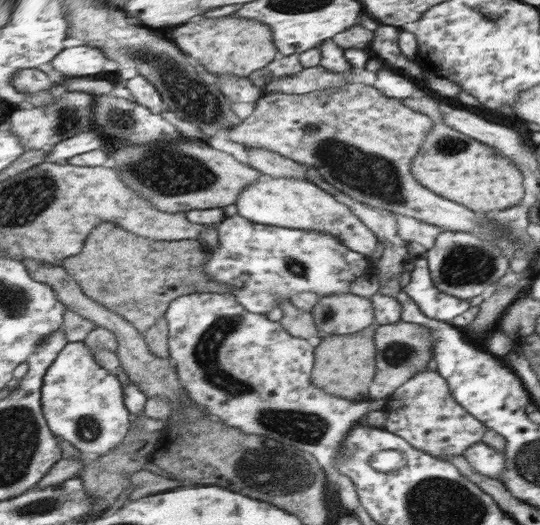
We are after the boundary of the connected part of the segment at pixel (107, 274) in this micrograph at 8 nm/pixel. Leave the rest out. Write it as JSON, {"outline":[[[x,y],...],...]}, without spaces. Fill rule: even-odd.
{"outline":[[[103,223],[103,227],[97,227],[87,241],[87,247],[81,255],[63,260],[63,267],[78,282],[82,290],[94,300],[106,305],[111,311],[121,314],[128,322],[141,332],[145,333],[157,318],[165,315],[170,303],[178,297],[195,293],[219,293],[223,287],[212,281],[209,277],[198,278],[196,274],[204,271],[203,264],[209,260],[211,250],[203,246],[201,239],[184,239],[178,242],[157,241],[141,237],[127,229],[123,229],[117,223]]]}

